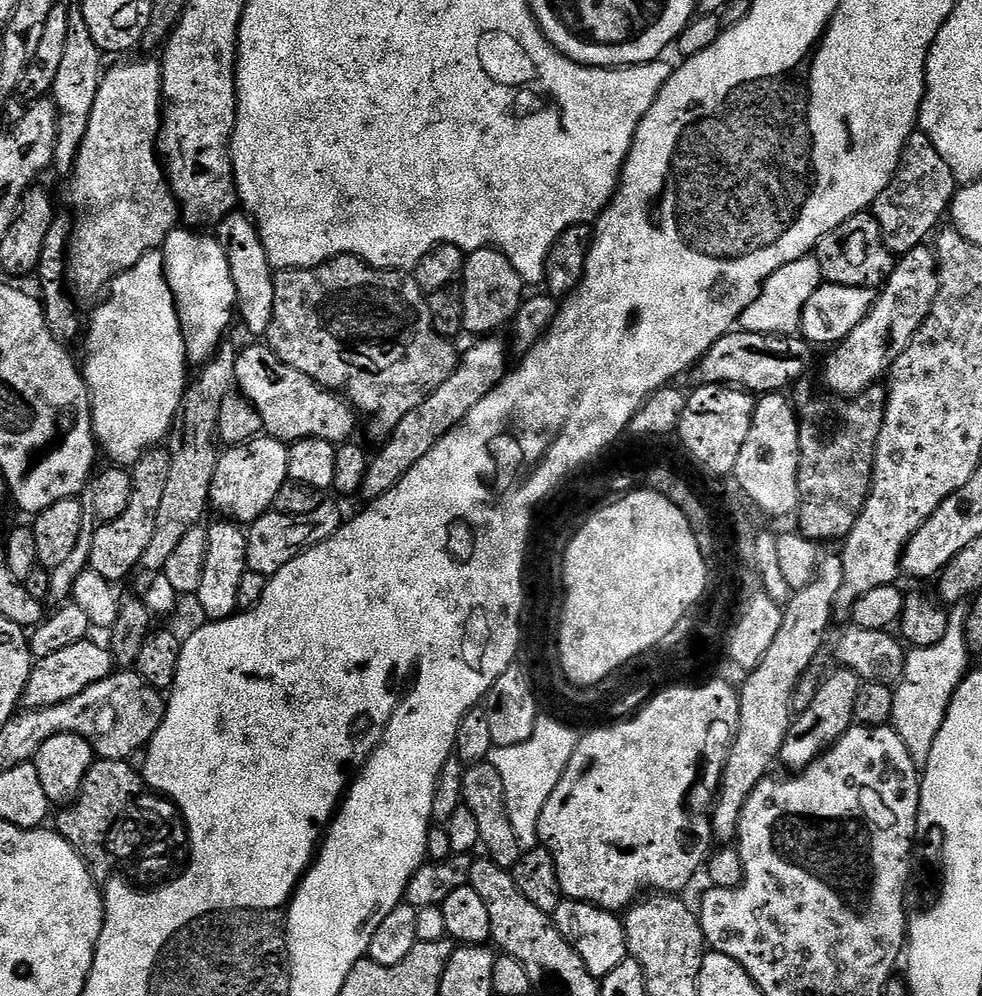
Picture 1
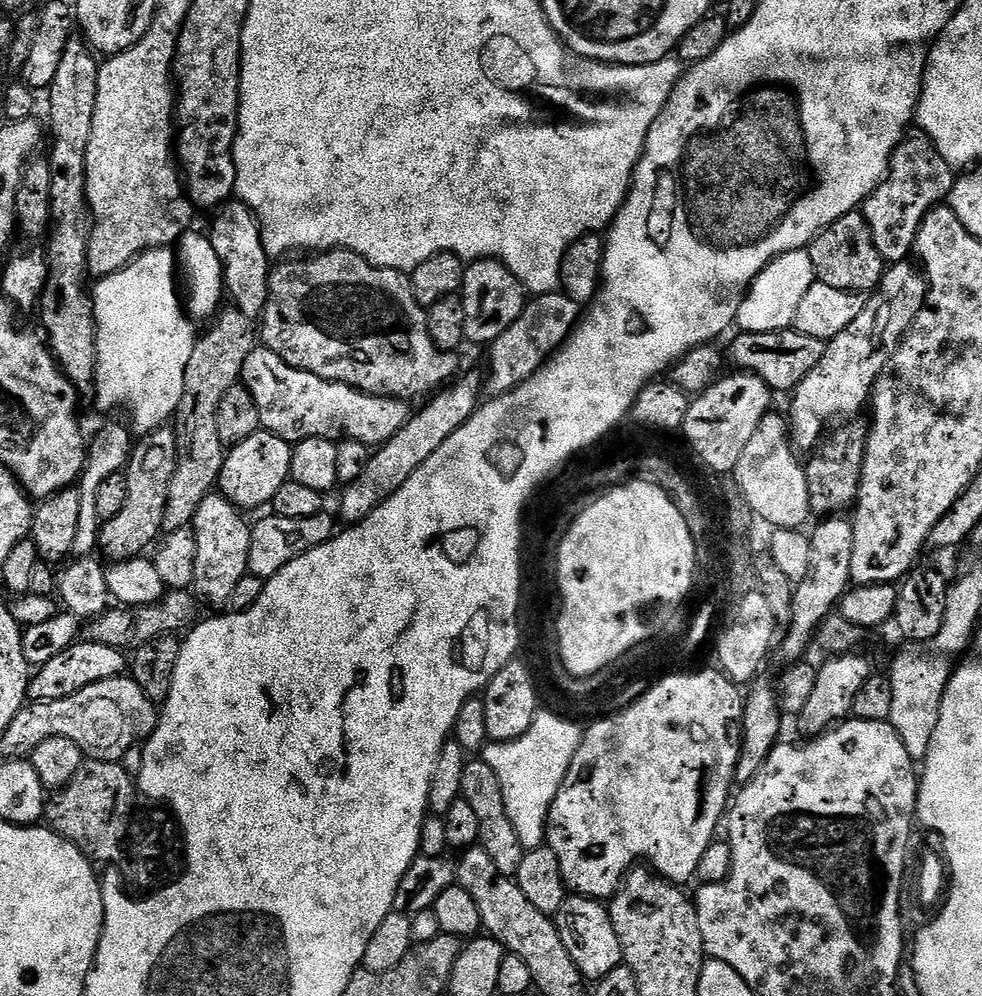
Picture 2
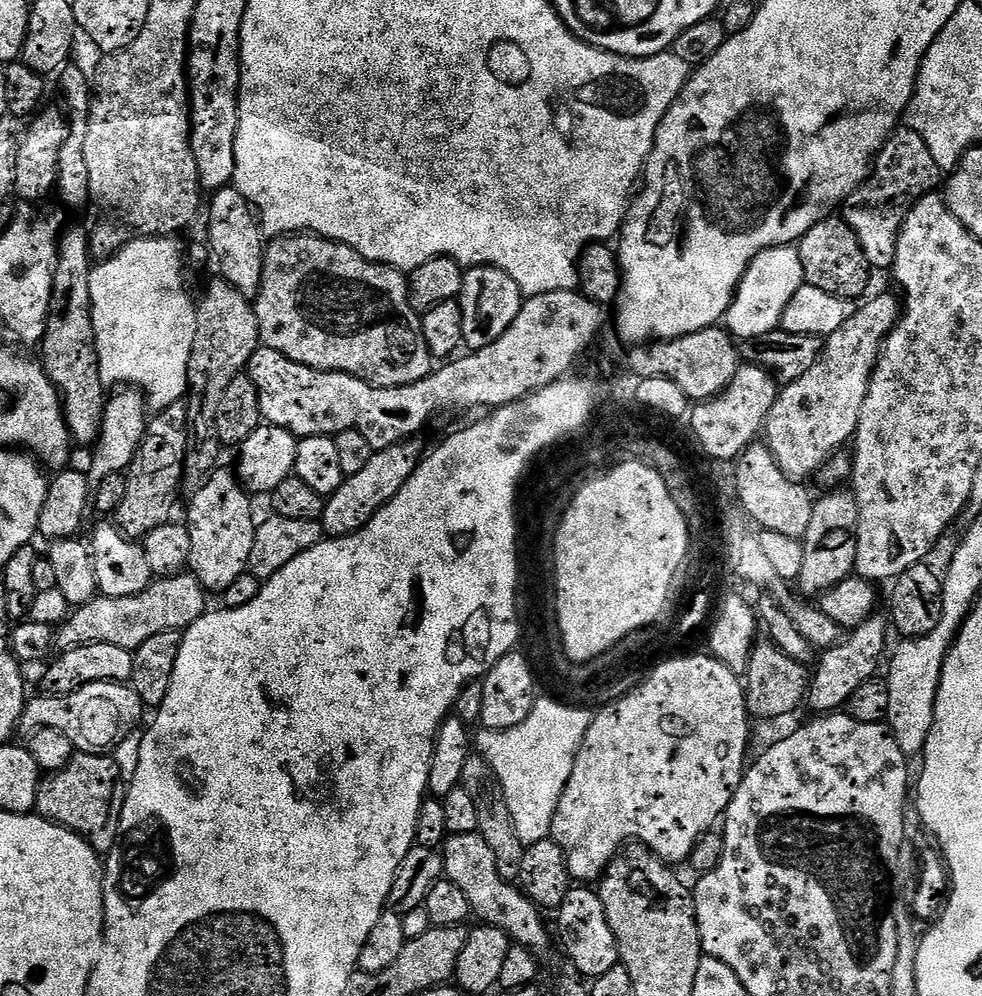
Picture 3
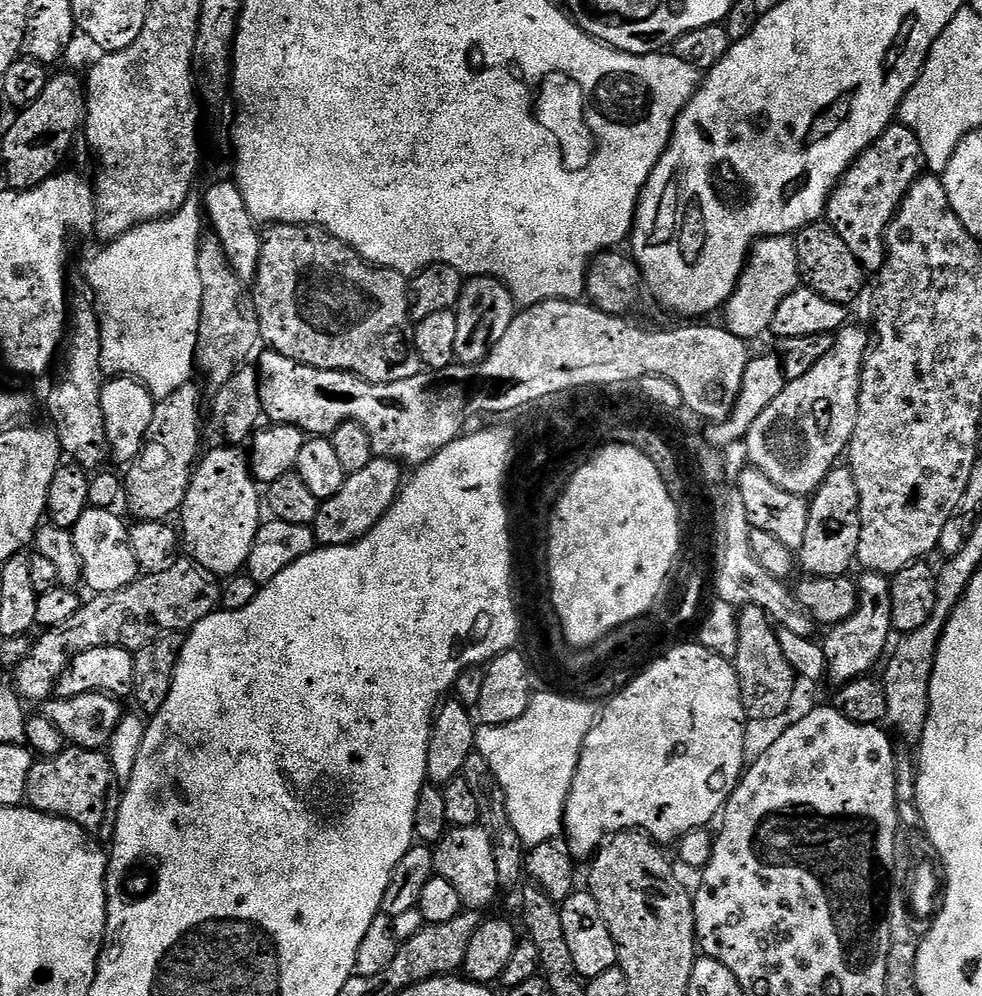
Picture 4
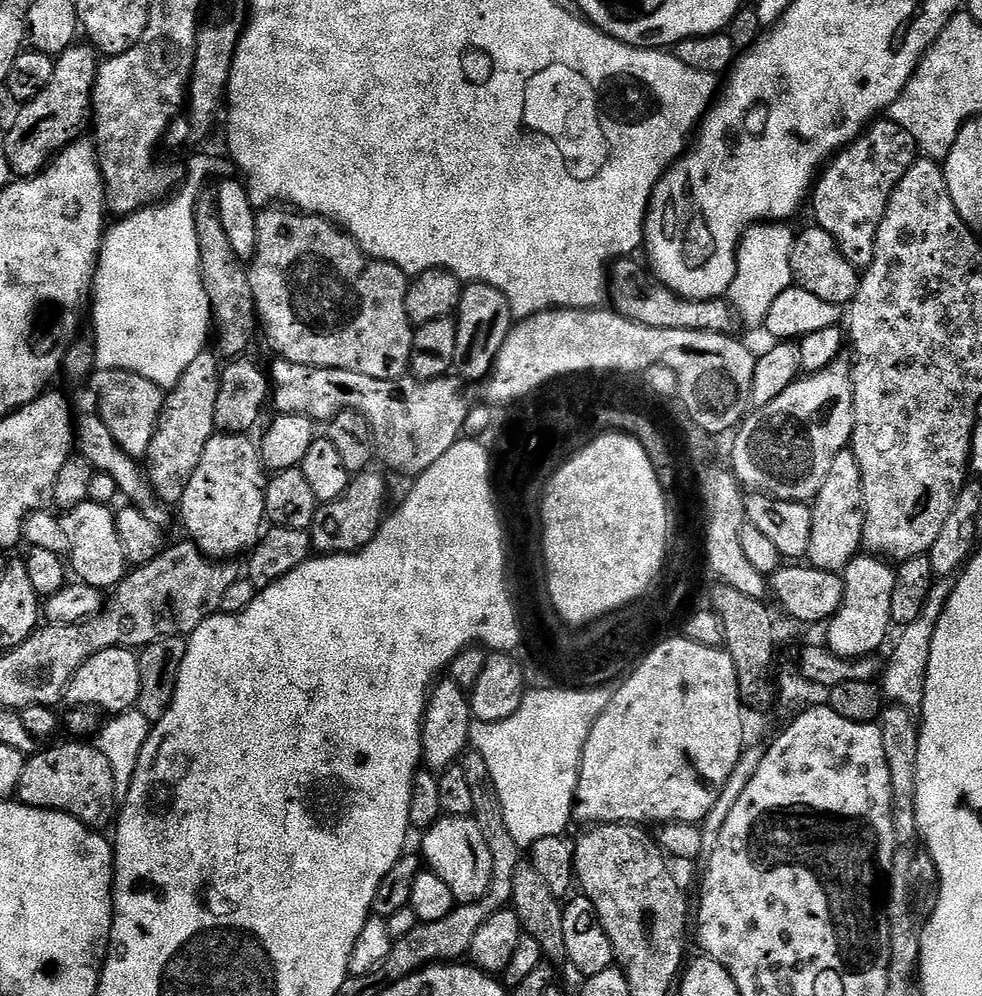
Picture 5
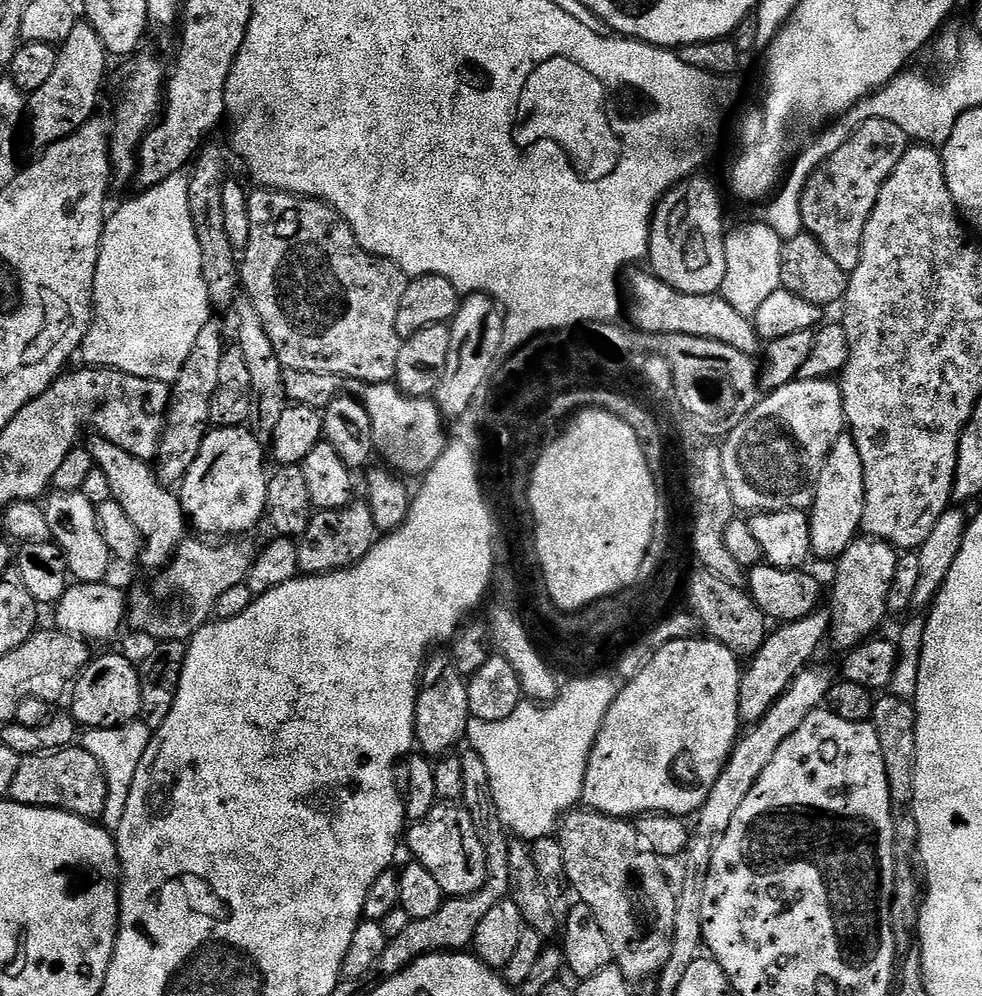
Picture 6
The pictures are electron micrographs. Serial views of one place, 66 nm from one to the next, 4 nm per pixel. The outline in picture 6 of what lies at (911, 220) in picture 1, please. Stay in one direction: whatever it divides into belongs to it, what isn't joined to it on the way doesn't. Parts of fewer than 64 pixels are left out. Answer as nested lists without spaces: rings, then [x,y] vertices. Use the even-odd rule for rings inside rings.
[[[871,120],[852,133],[842,147],[834,150],[828,161],[820,165],[806,182],[800,196],[803,231],[813,236],[844,272],[850,274],[858,266],[866,222],[878,202],[886,178],[894,174],[909,147],[908,136],[902,134],[894,122]]]

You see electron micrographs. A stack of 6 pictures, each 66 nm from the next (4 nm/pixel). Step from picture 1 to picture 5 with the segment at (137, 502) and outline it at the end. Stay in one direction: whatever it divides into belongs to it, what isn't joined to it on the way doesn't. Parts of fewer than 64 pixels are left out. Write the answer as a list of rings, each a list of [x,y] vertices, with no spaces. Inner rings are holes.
[[[211,351],[200,352],[194,362],[186,366],[186,371],[182,378],[178,378],[176,385],[167,389],[156,423],[156,433],[148,447],[148,484],[156,493],[157,500],[165,506],[179,505],[190,478],[194,478],[194,470],[198,470],[198,462],[202,458],[202,450],[206,450],[206,442],[210,442],[216,432],[214,402],[218,402],[222,364],[217,353]]]

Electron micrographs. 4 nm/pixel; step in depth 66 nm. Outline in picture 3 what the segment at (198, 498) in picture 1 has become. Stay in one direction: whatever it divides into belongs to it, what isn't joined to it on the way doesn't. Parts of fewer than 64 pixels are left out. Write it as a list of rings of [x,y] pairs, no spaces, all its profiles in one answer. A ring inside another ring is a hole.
[[[215,278],[208,284],[204,297],[199,297],[196,304],[196,329],[194,330],[194,346],[190,346],[190,366],[188,367],[188,390],[186,403],[188,406],[188,428],[191,435],[188,437],[188,453],[184,463],[184,482],[182,485],[185,493],[191,494],[198,491],[210,479],[213,472],[217,471],[222,445],[216,437],[216,423],[218,422],[218,402],[230,387],[230,382],[238,378],[247,369],[250,358],[261,347],[260,327],[258,314],[253,301],[238,291],[229,280]]]

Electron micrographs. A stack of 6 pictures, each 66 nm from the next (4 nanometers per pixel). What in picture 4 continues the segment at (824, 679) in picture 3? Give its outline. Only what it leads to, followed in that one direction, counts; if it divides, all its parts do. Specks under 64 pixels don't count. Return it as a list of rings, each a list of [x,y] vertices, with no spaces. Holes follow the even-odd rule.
[[[861,571],[856,580],[856,589],[858,590],[858,606],[854,610],[854,614],[850,614],[850,618],[846,618],[846,622],[838,622],[831,625],[827,629],[828,637],[822,640],[824,647],[827,668],[827,679],[833,680],[833,685],[848,684],[851,680],[858,680],[861,676],[867,676],[873,670],[872,667],[876,663],[885,659],[886,653],[889,651],[890,643],[888,639],[894,636],[892,626],[892,615],[890,614],[890,586],[891,579],[883,572],[866,572]]]

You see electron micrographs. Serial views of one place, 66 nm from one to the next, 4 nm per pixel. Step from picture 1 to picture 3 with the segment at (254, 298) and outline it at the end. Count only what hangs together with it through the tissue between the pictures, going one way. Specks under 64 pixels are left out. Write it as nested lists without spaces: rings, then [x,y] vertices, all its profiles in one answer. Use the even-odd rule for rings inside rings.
[[[235,186],[218,189],[211,193],[209,200],[212,201],[209,204],[207,201],[206,204],[208,240],[212,243],[213,250],[220,252],[219,275],[229,280],[243,296],[255,298],[262,286],[266,237],[252,203]]]

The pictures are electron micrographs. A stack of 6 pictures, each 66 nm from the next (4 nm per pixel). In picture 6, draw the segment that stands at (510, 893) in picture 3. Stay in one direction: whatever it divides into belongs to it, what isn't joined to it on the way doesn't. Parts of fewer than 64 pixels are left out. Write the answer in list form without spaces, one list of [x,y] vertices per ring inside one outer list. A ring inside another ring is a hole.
[[[452,802],[437,803],[435,808],[426,814],[426,818],[415,821],[406,832],[406,848],[412,851],[411,859],[417,864],[426,866],[430,875],[442,886],[445,897],[459,898],[473,896],[475,892],[486,882],[488,877],[488,855],[482,846],[480,831],[474,826],[470,814],[463,806],[457,806]]]

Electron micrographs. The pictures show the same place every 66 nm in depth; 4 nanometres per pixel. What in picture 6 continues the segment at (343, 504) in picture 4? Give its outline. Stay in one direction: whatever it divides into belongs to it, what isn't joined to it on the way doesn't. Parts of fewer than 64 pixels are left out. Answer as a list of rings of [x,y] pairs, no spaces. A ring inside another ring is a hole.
[[[353,502],[345,508],[335,510],[316,510],[312,513],[310,526],[306,526],[298,544],[298,566],[304,574],[337,572],[354,566],[370,550],[378,539],[378,531],[367,502]]]

